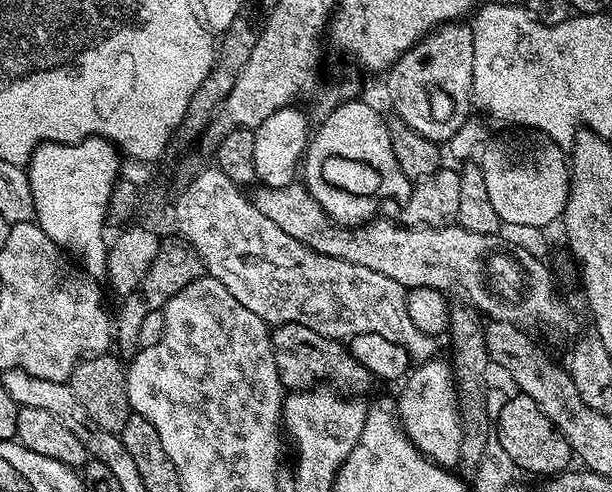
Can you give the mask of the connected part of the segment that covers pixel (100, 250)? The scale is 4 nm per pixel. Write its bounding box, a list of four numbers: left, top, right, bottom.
[26,137,122,279]

